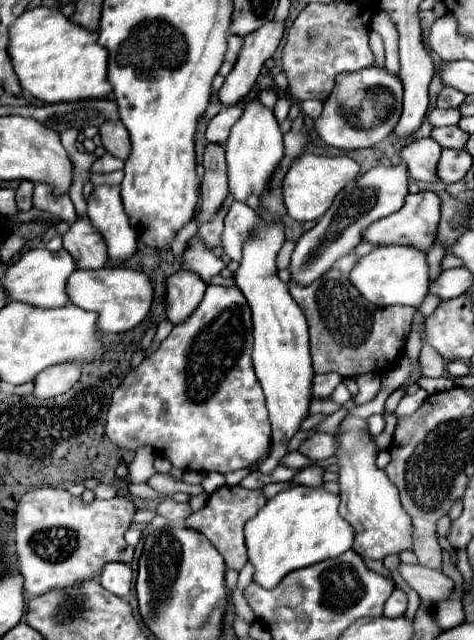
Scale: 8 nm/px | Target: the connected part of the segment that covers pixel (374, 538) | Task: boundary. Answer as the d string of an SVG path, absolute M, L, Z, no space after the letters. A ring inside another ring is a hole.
M346 415L344 421L338 425L338 433L334 435L338 441L336 447L336 463L340 467L338 471L338 485L340 485L340 515L354 527L356 537L352 549L366 559L384 559L388 553L400 553L404 549L410 549L410 517L402 511L400 499L398 499L398 489L390 483L388 475L376 467L376 457L378 457L378 447L368 431L368 423L362 417Z

